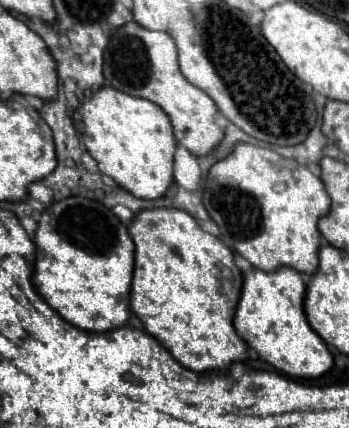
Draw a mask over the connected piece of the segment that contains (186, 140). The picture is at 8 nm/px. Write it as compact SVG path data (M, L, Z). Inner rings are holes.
M129 21L113 31L103 59L105 81L119 91L157 103L169 115L177 143L187 147L193 155L207 155L221 141L223 129L215 125L217 107L205 91L191 85L181 75L177 47L167 33L149 31L135 21Z

